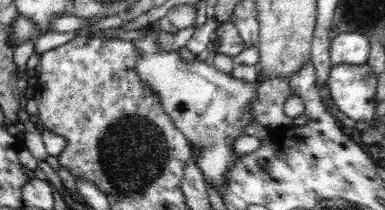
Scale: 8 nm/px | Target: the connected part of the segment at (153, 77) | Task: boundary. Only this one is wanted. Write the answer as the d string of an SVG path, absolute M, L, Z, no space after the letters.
M157 27L143 40L133 41L140 58L137 60L137 75L158 93L163 110L169 114L173 123L183 132L190 147L202 147L198 157L204 179L208 179L219 192L225 187L225 171L231 161L237 159L233 152L233 141L243 133L243 127L251 121L246 106L255 98L255 85L243 84L231 74L215 68L207 58L200 57L195 63L184 63L178 53L157 50Z

